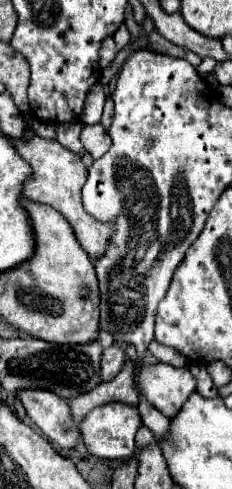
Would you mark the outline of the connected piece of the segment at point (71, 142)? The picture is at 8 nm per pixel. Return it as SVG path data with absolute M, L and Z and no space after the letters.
M72 122L68 126L56 126L56 140L70 152L84 156L84 148L80 144L80 130L82 130L80 122Z

